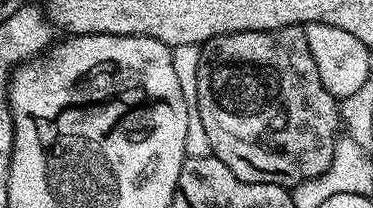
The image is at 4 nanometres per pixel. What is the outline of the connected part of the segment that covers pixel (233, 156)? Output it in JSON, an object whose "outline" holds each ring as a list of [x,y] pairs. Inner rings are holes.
{"outline":[[[287,25],[270,31],[224,33],[221,37],[211,37],[204,42],[198,59],[198,115],[202,119],[202,127],[206,127],[206,139],[210,139],[211,156],[226,163],[226,167],[230,167],[230,171],[234,171],[238,179],[246,183],[274,183],[285,187],[295,187],[301,181],[322,175],[322,171],[330,167],[338,130],[342,125],[337,98],[332,97],[326,87],[322,87],[322,79],[318,79],[318,67],[314,67],[314,55],[310,55],[310,43],[306,43],[306,35],[299,25]]]}

